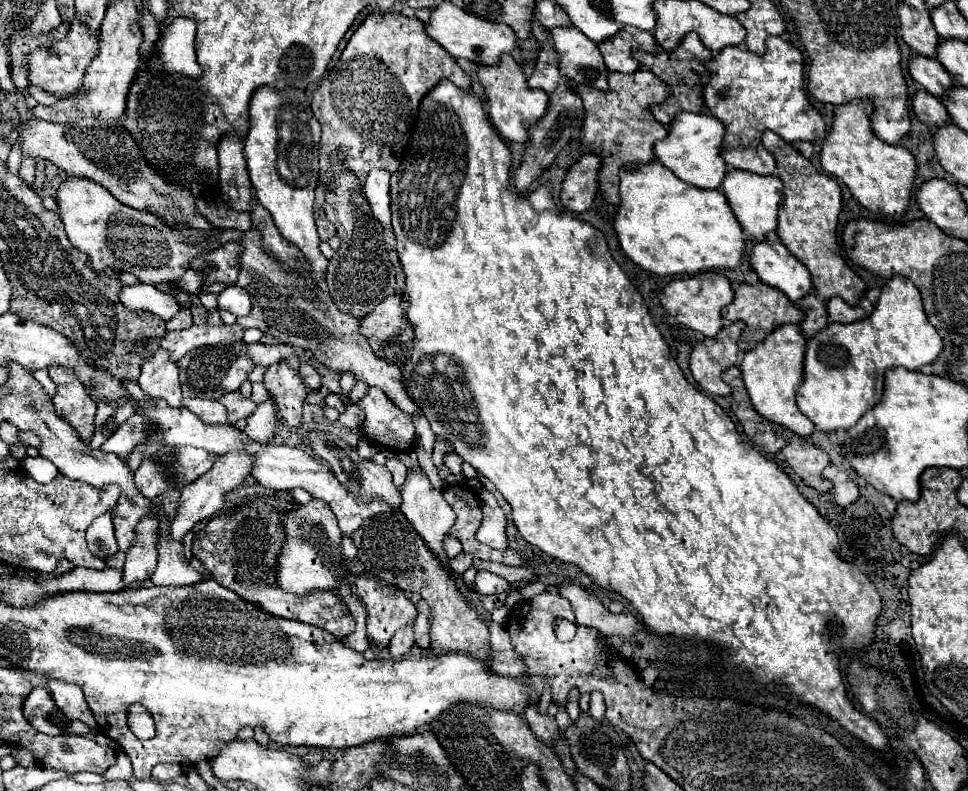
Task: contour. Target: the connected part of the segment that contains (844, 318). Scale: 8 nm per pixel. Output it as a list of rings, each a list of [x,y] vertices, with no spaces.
[[[830,297],[826,303],[826,309],[832,323],[852,323],[866,317],[866,311],[862,307],[852,307],[840,297]]]

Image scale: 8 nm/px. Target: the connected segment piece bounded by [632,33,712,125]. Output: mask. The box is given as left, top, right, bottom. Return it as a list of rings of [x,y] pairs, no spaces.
[[[688,33],[684,37],[684,41],[678,47],[674,47],[672,51],[646,53],[646,51],[634,49],[632,57],[640,63],[640,67],[644,65],[658,79],[662,79],[668,85],[668,89],[670,89],[670,97],[662,105],[650,109],[652,115],[654,115],[654,119],[658,123],[670,125],[670,121],[674,119],[674,115],[680,113],[680,111],[694,111],[694,113],[704,113],[706,111],[706,105],[702,101],[702,87],[708,83],[710,73],[704,69],[704,63],[712,57],[712,53],[710,53],[710,49],[704,47],[704,43],[700,41],[700,37],[696,33]]]

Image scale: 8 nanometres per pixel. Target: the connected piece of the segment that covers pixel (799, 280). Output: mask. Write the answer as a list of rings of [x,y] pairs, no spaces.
[[[756,243],[750,251],[750,265],[762,283],[780,289],[790,301],[810,293],[808,269],[780,243]]]

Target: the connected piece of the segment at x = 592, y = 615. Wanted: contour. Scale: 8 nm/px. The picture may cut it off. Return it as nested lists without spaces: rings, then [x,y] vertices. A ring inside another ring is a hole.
[[[562,583],[558,585],[558,593],[570,601],[578,625],[590,625],[606,637],[618,635],[626,639],[630,639],[638,629],[642,629],[642,625],[634,615],[610,613],[594,595],[586,593],[580,585]]]

